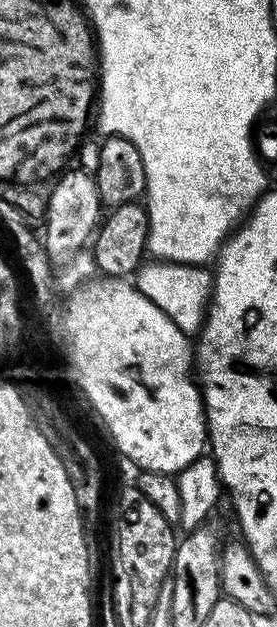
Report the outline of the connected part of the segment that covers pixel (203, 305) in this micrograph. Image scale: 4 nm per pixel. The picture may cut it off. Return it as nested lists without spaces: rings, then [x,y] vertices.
[[[144,262],[138,268],[137,286],[139,291],[145,293],[145,297],[149,297],[149,301],[153,301],[153,305],[157,305],[157,309],[161,309],[161,313],[169,316],[182,329],[184,335],[198,336],[207,322],[211,292],[215,290],[212,272],[206,266],[194,263],[150,262]]]

